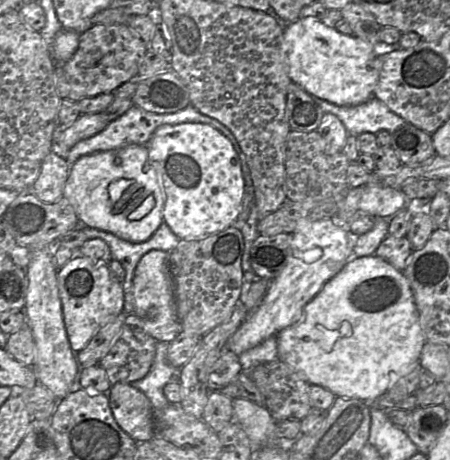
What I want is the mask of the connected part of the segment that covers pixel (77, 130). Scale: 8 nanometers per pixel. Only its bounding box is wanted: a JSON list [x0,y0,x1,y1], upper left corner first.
[52,112,110,158]

